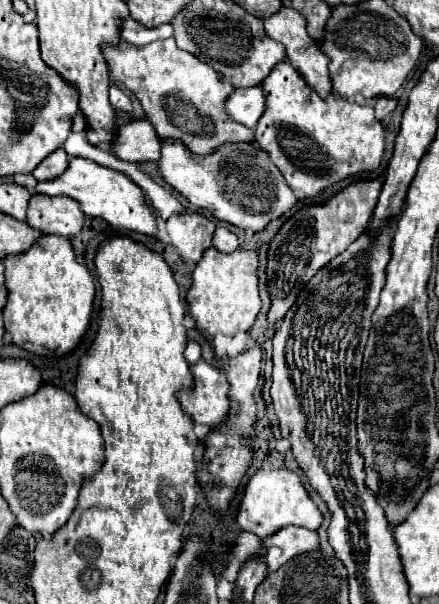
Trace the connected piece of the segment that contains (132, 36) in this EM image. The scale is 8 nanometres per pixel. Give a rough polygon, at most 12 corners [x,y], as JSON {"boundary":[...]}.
{"boundary":[[134,18],[120,20],[122,40],[144,46],[170,38],[172,26],[146,28]]}

